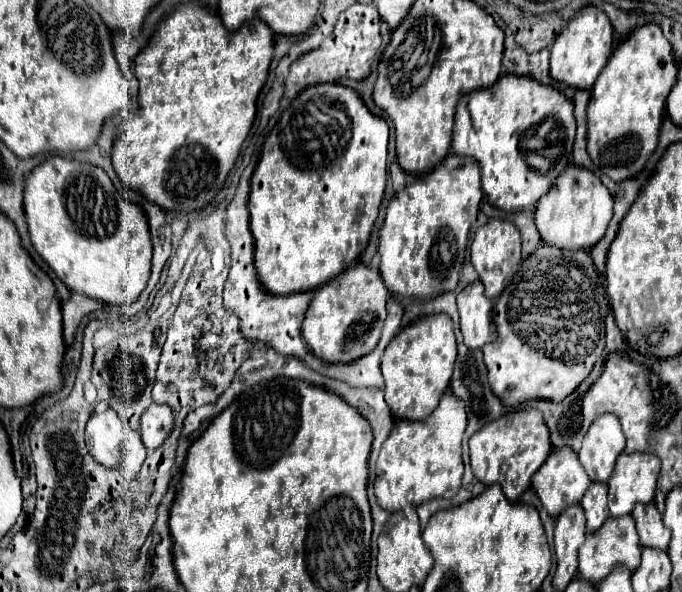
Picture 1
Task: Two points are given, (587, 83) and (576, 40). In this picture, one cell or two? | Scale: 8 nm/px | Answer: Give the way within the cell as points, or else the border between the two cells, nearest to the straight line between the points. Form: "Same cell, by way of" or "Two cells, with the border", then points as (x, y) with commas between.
Same cell, by way of (579, 63)

